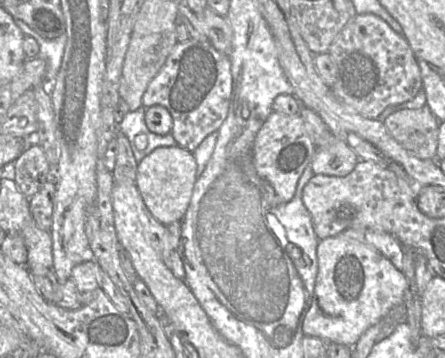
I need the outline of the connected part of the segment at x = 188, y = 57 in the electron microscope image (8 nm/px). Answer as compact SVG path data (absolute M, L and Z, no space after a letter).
M188 39L178 43L164 65L151 80L142 97L142 107L165 107L171 114L173 125L170 134L178 146L193 152L211 133L217 132L226 119L233 93L230 56L216 50L208 40Z

